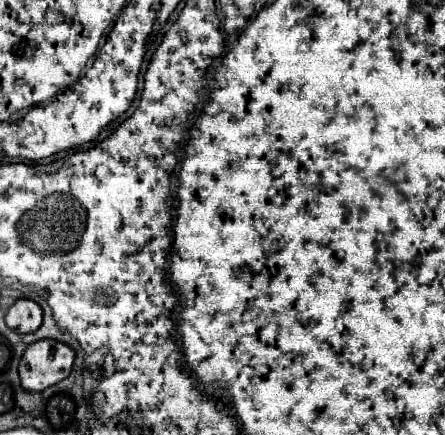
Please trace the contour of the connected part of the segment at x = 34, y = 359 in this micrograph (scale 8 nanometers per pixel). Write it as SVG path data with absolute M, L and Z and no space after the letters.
M44 339L28 345L22 355L18 373L24 391L40 393L70 375L74 351L58 341Z

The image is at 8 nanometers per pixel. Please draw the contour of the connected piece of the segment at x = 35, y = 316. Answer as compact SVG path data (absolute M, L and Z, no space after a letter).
M18 299L6 313L6 325L18 333L34 333L42 325L42 309L30 299Z

